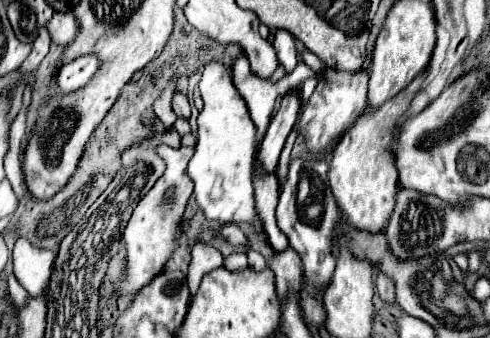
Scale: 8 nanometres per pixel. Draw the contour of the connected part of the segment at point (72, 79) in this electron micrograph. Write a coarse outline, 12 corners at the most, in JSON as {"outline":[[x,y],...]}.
{"outline":[[94,55],[64,65],[56,75],[60,91],[72,93],[90,81]]}

